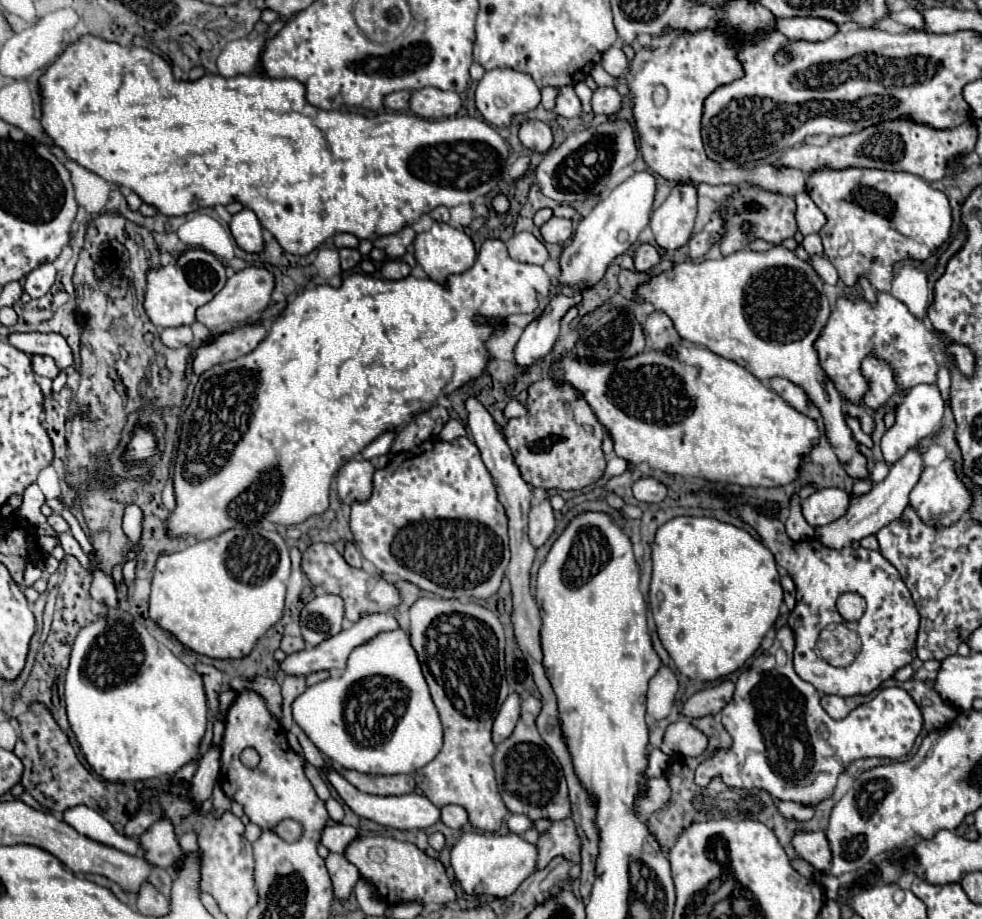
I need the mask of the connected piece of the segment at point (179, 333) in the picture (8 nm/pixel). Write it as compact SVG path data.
M176 327L176 329L164 329L162 331L162 343L172 347L172 349L186 347L192 343L192 339L194 339L194 335L192 335L190 327Z

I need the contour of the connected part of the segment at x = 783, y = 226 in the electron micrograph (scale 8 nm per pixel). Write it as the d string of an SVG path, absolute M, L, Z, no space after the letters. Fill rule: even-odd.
M750 183L740 185L732 195L728 195L724 205L720 207L720 213L722 213L722 221L726 221L726 233L720 239L720 253L724 257L748 247L748 243L752 243L756 239L762 239L772 245L782 245L782 241L786 241L798 233L798 225L796 225L796 217L794 217L794 213L796 213L794 197L770 193L770 191L754 187ZM742 221L746 221L750 225L750 233L746 233L746 229L742 229Z

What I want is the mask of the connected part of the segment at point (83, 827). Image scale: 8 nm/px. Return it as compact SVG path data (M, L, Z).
M78 805L78 807L72 807L72 809L64 811L64 821L70 827L74 827L80 835L86 835L86 837L90 837L98 843L116 847L124 853L136 855L134 839L116 833L116 829L102 815L98 815L98 811L88 809L86 805Z

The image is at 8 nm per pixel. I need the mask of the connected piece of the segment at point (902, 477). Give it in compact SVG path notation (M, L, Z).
M918 447L908 449L906 455L896 461L894 465L890 465L890 473L882 483L876 483L866 495L852 495L850 499L850 507L846 511L846 515L842 515L840 519L836 519L834 523L828 523L824 527L816 529L818 539L830 547L830 549L842 549L854 541L860 541L868 535L876 535L882 527L886 527L888 523L892 523L894 519L898 519L902 515L902 511L908 507L908 495L912 491L912 487L918 483L918 477L922 475L922 451Z

